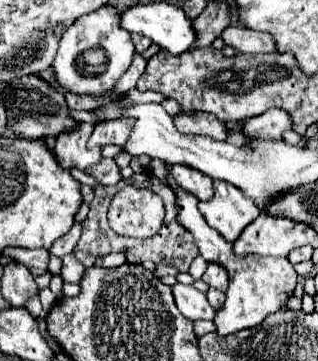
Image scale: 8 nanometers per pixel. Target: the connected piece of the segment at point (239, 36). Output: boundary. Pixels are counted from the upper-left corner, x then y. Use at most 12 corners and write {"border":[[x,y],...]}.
{"border":[[227,27],[223,41],[241,53],[277,53],[269,33]]}

